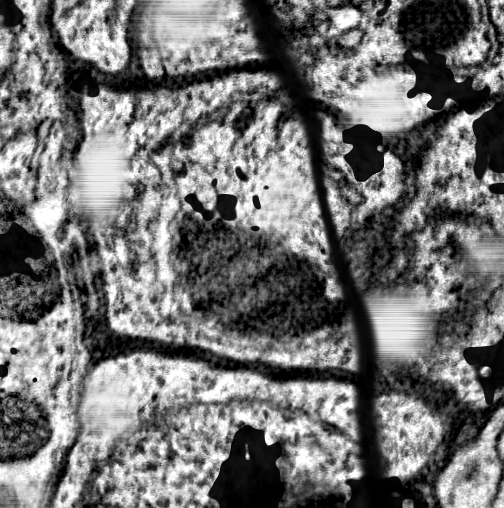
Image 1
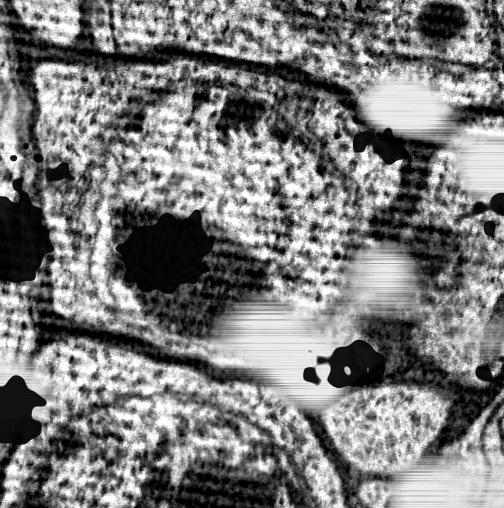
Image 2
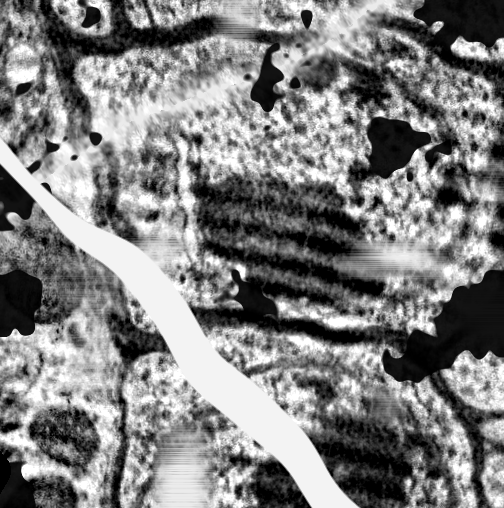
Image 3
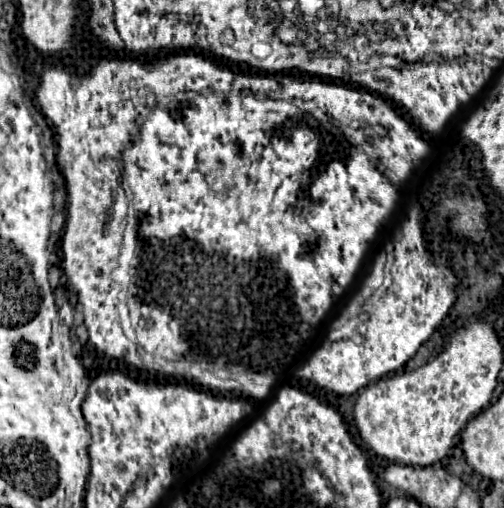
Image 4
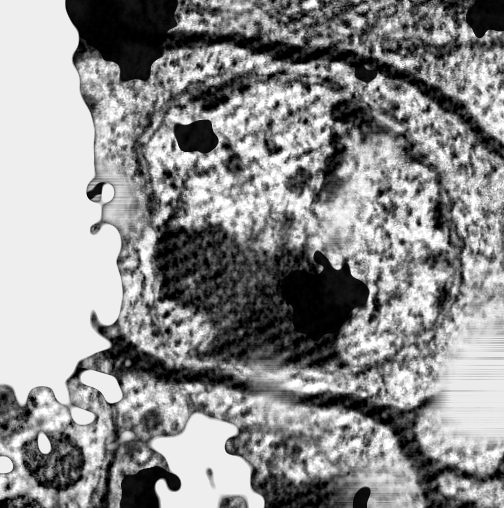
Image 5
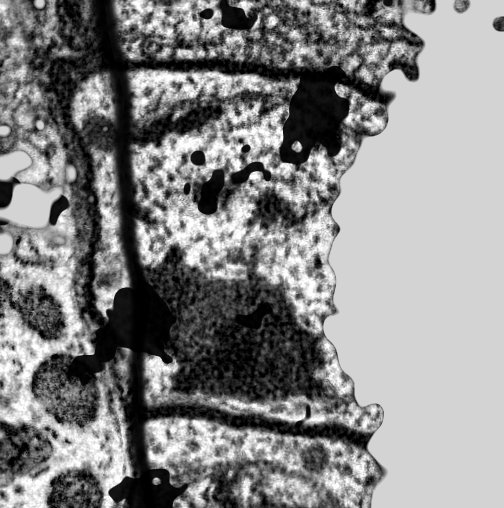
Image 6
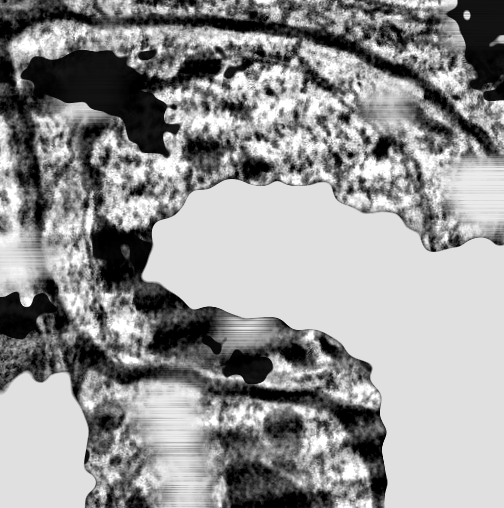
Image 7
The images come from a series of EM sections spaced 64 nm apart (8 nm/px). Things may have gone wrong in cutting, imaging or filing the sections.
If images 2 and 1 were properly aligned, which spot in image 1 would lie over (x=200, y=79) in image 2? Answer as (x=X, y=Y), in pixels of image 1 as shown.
(x=249, y=85)

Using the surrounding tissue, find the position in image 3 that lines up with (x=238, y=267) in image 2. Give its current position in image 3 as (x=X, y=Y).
(x=340, y=218)

